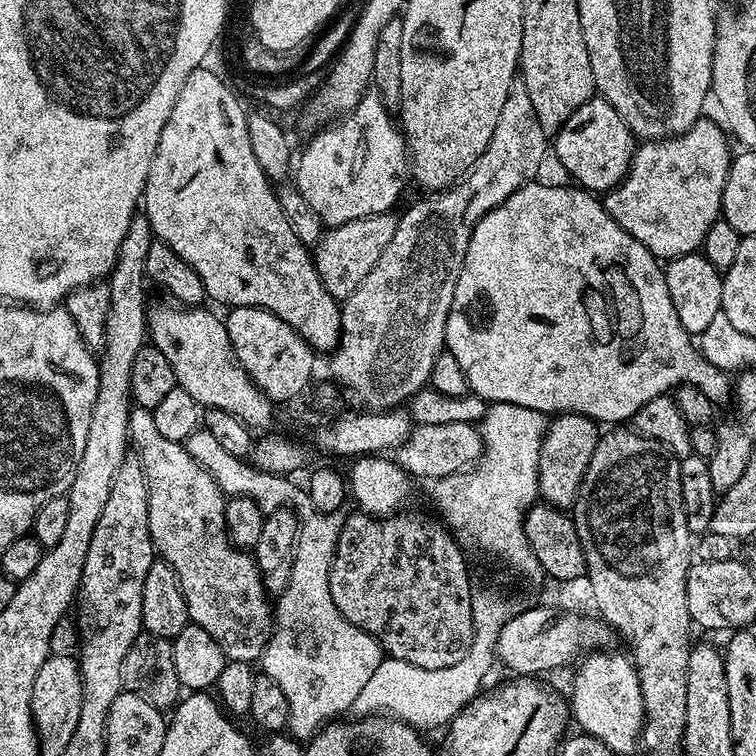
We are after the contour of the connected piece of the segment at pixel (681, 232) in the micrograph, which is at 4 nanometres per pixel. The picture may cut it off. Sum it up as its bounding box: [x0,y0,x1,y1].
[603,118,734,262]

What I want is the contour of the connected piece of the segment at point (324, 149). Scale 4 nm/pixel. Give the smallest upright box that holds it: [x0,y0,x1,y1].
[294,90,410,225]

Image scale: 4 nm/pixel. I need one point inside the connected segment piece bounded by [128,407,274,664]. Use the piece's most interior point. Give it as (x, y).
(224, 593)

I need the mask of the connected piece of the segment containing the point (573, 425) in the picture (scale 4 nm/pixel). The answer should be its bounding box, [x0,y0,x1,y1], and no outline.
[538,414,598,510]

